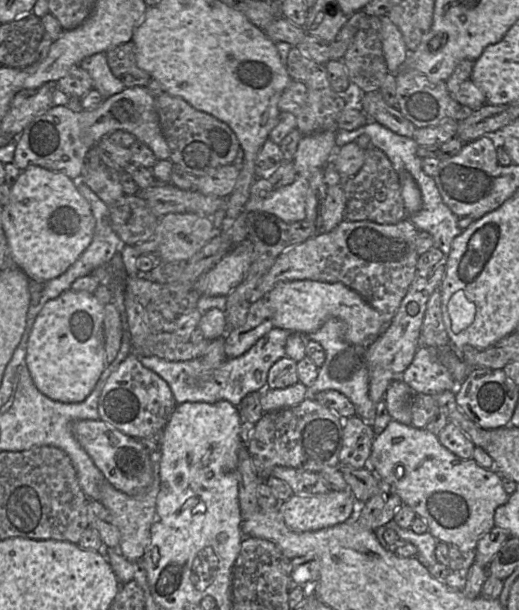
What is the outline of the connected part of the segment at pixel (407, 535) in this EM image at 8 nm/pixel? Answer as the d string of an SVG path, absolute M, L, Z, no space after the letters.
M392 519L385 525L382 525L375 530L380 544L382 544L384 547L388 547L388 544L386 544L384 541L383 534L385 530L389 528L397 532L399 539L408 541L417 547L417 558L424 566L429 568L438 562L435 556L436 544L438 541L429 531L418 534L415 533L411 528L404 529L399 527Z

